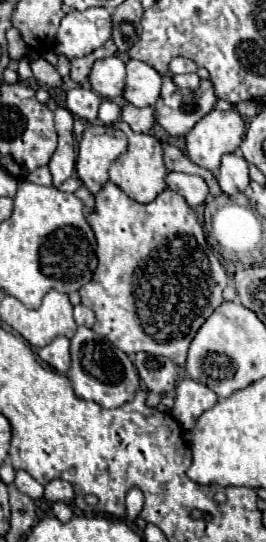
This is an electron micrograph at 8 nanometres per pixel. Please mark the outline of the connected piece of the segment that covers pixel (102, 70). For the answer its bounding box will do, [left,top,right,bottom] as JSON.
[90,55,126,99]

